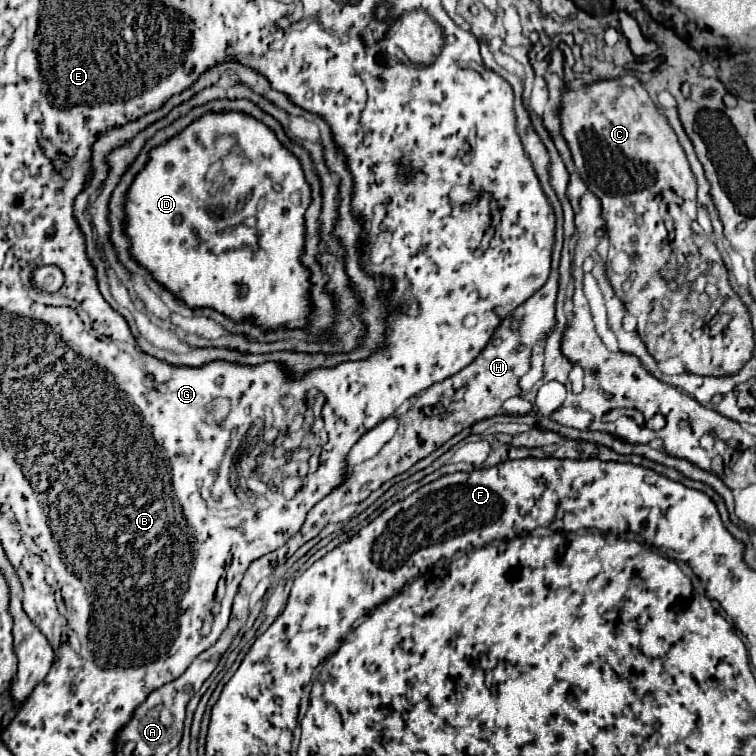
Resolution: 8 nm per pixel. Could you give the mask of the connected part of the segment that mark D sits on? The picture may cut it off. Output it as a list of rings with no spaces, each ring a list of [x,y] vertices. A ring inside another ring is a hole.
[[[208,112],[202,116],[202,128],[200,128],[200,118],[194,120],[190,126],[186,126],[180,134],[172,136],[168,142],[164,142],[162,146],[156,146],[150,150],[148,154],[148,162],[146,166],[134,176],[126,198],[124,198],[124,234],[130,240],[130,254],[132,258],[146,268],[154,280],[164,286],[166,290],[172,292],[172,296],[180,302],[184,302],[188,308],[196,310],[196,308],[212,308],[216,312],[222,312],[224,316],[228,316],[234,322],[242,322],[242,320],[252,320],[252,324],[256,324],[258,328],[262,328],[264,332],[270,330],[278,330],[278,328],[306,328],[308,326],[308,316],[314,310],[314,302],[310,298],[310,288],[312,288],[312,274],[310,270],[302,264],[302,254],[304,254],[304,238],[306,238],[306,228],[304,228],[304,204],[310,204],[310,186],[304,180],[304,170],[298,162],[298,158],[276,138],[276,134],[260,120],[252,118],[250,114],[244,112]],[[294,192],[302,192],[302,204],[298,208],[292,208],[294,204],[290,202],[290,196]],[[254,194],[254,200],[260,196],[266,196],[266,206],[262,212],[258,212],[258,222],[256,226],[248,228],[242,224],[242,216],[240,218],[232,218],[232,214],[238,214],[246,200]]]

